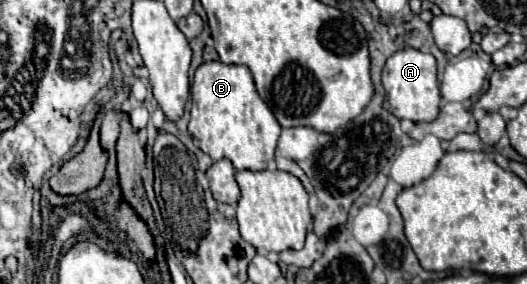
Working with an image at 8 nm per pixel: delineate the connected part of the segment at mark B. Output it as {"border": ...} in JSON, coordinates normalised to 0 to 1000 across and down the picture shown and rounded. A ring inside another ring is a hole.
{"border":[[[389,218],[370,246],[366,296],[362,296],[362,423],[359,423],[359,472],[366,500],[397,542],[404,563],[435,556],[450,599],[503,599],[507,577],[518,563],[522,514],[533,472],[533,444],[518,394],[503,373],[484,317],[484,289],[476,246],[469,232],[435,232],[423,218]]]}

